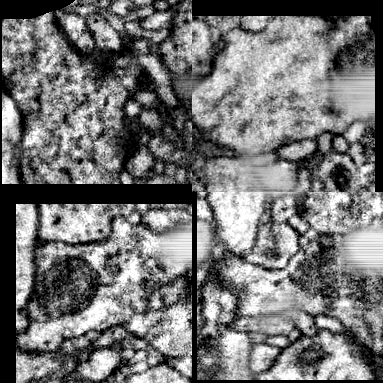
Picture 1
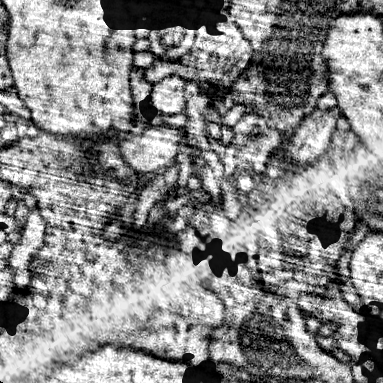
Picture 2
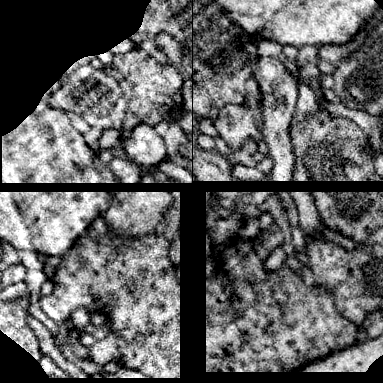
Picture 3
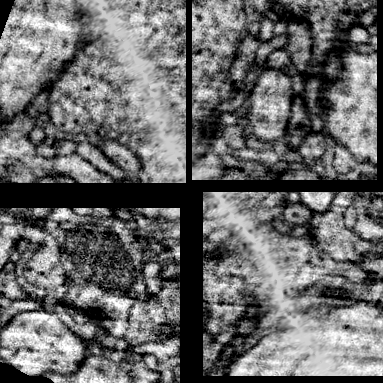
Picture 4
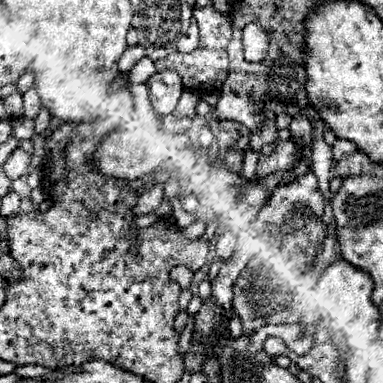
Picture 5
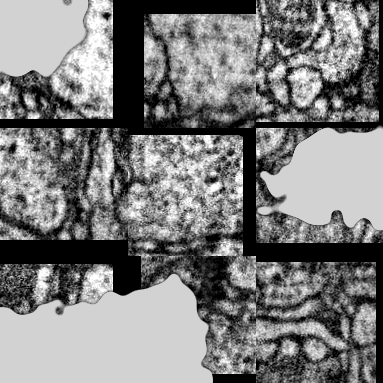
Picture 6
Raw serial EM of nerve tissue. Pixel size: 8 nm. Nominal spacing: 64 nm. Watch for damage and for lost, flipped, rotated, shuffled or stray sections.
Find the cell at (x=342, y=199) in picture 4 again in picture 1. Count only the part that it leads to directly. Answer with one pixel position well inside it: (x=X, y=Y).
(x=332, y=205)

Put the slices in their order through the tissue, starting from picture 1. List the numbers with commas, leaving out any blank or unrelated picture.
1, 2, 3, 5, 6, 4

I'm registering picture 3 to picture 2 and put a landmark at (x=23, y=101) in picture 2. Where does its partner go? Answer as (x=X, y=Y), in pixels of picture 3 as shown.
(x=26, y=252)

